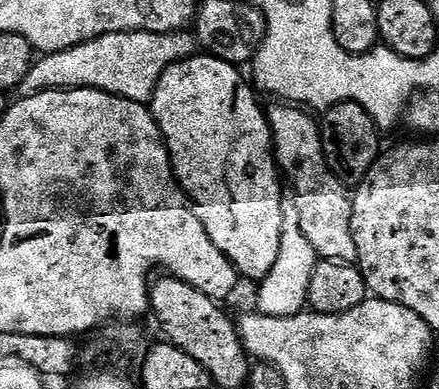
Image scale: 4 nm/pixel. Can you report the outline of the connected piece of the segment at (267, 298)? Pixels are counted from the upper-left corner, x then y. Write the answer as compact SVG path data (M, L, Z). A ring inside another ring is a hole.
M294 204L285 205L282 212L282 240L278 244L278 260L274 260L274 268L265 278L259 279L260 291L256 294L255 309L261 314L270 316L294 316L308 306L310 280L314 276L314 268L318 255L314 244L306 238L306 232L300 227L300 213Z

